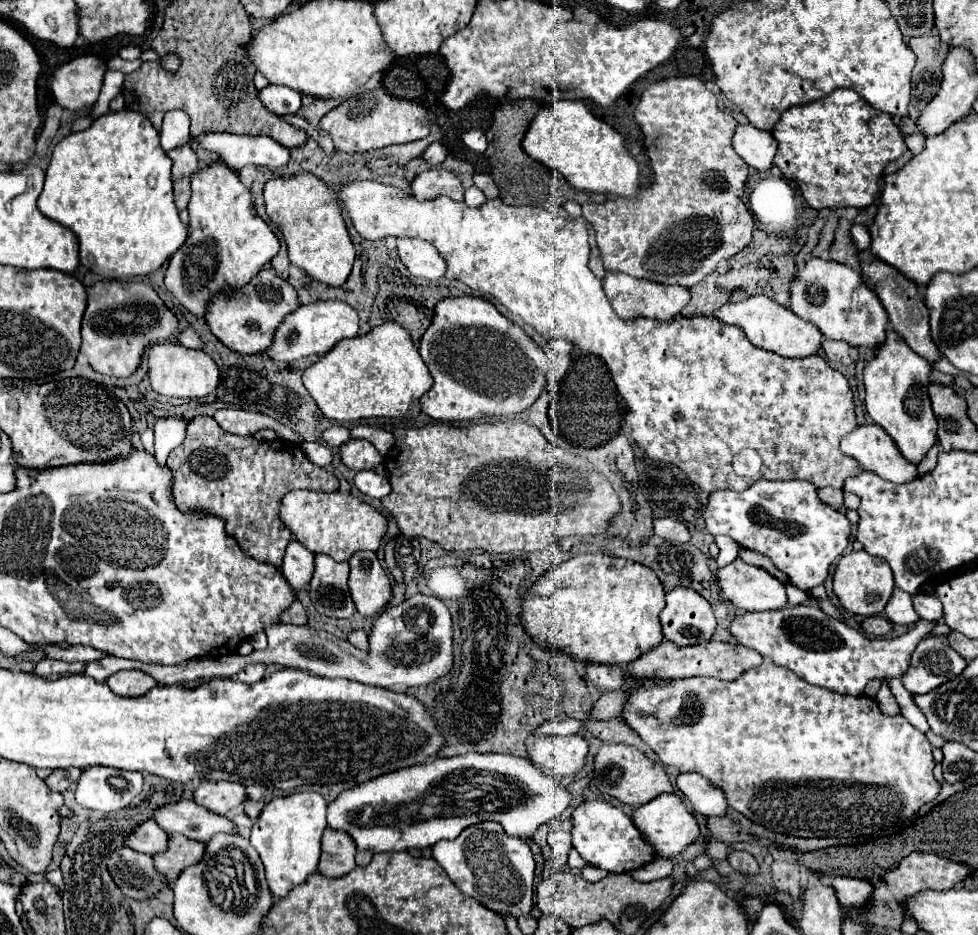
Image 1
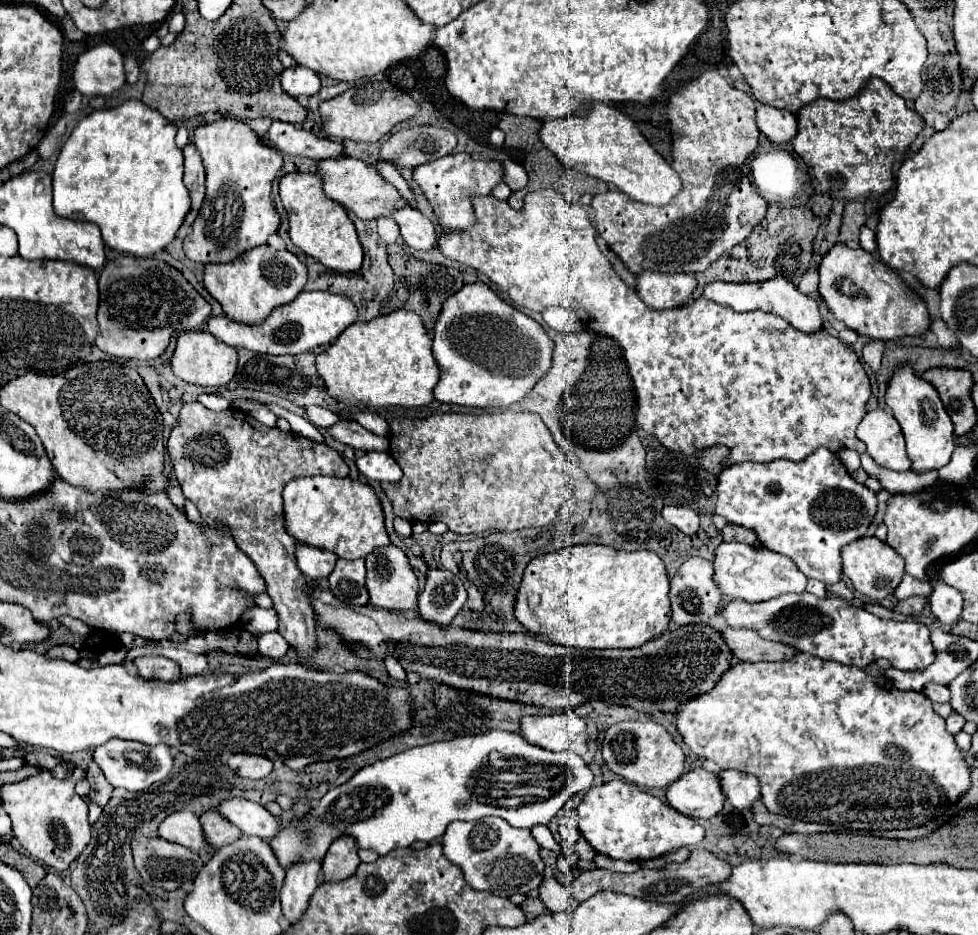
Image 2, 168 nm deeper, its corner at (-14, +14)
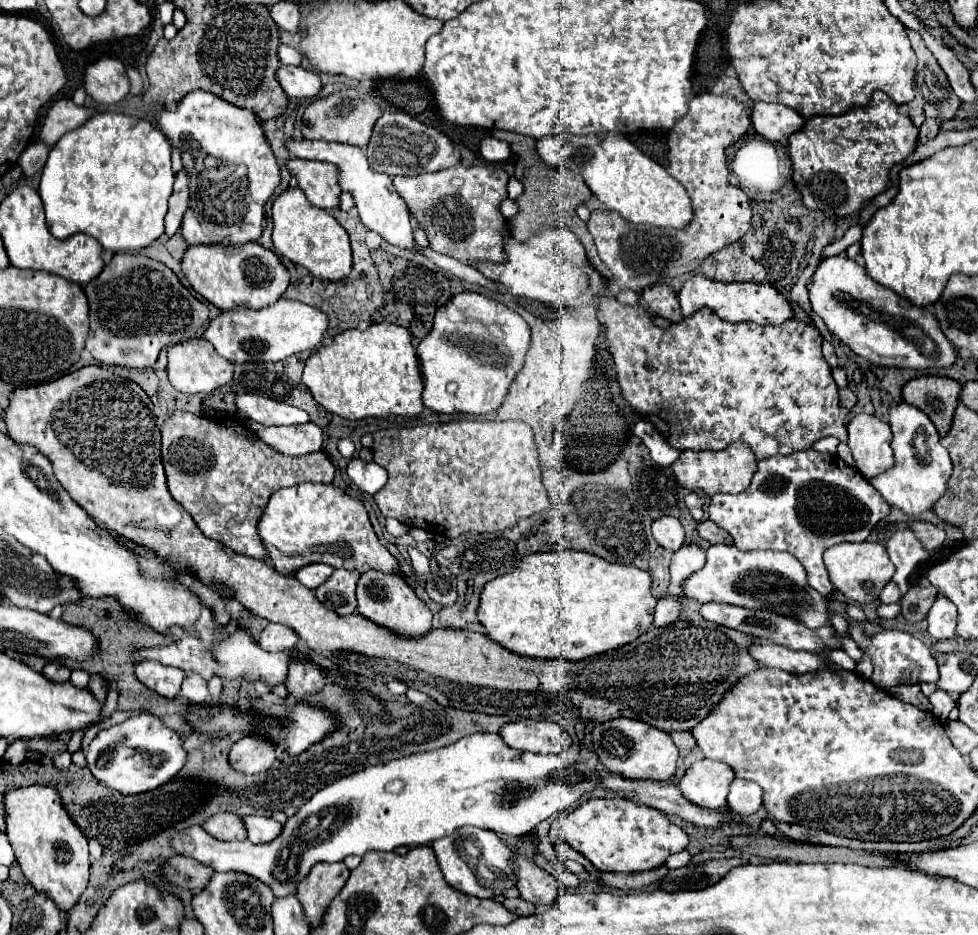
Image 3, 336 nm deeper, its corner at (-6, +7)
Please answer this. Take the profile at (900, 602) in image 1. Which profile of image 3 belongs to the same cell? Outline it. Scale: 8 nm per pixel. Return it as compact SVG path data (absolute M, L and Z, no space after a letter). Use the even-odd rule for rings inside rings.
M889 581L885 585L885 589L881 591L879 599L881 599L881 603L897 603L897 601L901 601L901 591L893 581Z

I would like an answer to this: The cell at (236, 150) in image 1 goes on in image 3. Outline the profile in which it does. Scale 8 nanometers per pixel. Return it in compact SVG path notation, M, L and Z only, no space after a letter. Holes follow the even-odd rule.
M289 139L285 141L285 149L299 159L315 159L315 161L327 161L335 163L339 167L341 175L341 189L351 191L355 199L355 207L359 209L359 217L363 225L371 231L377 231L383 235L385 241L391 245L409 249L409 251L419 251L419 245L413 239L413 227L411 227L411 217L405 201L399 197L399 193L393 193L393 179L385 173L375 173L367 165L365 151L355 145L343 145L343 143L327 143L327 141L309 141L309 139Z

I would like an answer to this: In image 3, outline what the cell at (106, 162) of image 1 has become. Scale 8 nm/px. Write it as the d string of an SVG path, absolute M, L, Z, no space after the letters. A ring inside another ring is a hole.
M115 111L93 115L81 127L61 137L43 167L39 195L43 199L47 227L57 239L67 239L75 233L87 233L97 239L103 249L113 253L135 253L149 247L165 233L167 197L173 187L171 145L155 125L145 119L129 117Z

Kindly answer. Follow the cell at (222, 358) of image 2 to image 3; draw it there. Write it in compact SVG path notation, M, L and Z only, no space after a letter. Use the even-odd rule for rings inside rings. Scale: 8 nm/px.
M189 339L169 347L167 375L171 385L181 393L211 393L213 389L225 385L233 377L233 363L223 359L207 339Z

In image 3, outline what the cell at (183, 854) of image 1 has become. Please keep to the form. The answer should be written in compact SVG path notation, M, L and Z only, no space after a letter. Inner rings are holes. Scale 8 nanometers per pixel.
M217 813L217 815L209 817L203 823L203 829L219 841L243 841L243 839L247 839L241 817L237 817L233 813Z

